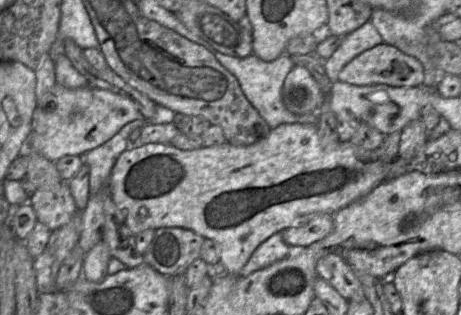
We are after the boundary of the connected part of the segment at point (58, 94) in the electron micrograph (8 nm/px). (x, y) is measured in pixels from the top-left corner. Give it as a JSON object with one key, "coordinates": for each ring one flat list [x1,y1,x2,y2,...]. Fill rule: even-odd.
{"coordinates":[[58,83,38,102,32,118,29,147,55,162,63,156,83,156,113,137,125,124,143,118,131,99,91,85,68,89]]}

